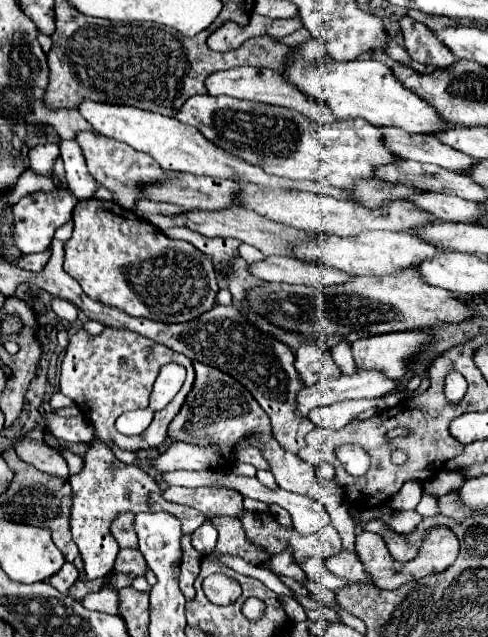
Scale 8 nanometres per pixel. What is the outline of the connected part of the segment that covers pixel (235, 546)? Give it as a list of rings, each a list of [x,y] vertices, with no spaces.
[[[215,517],[213,525],[219,531],[219,541],[217,541],[215,553],[239,555],[253,565],[257,565],[257,563],[261,563],[269,557],[265,551],[261,551],[259,547],[255,547],[247,541],[239,519],[235,519],[235,517]]]

